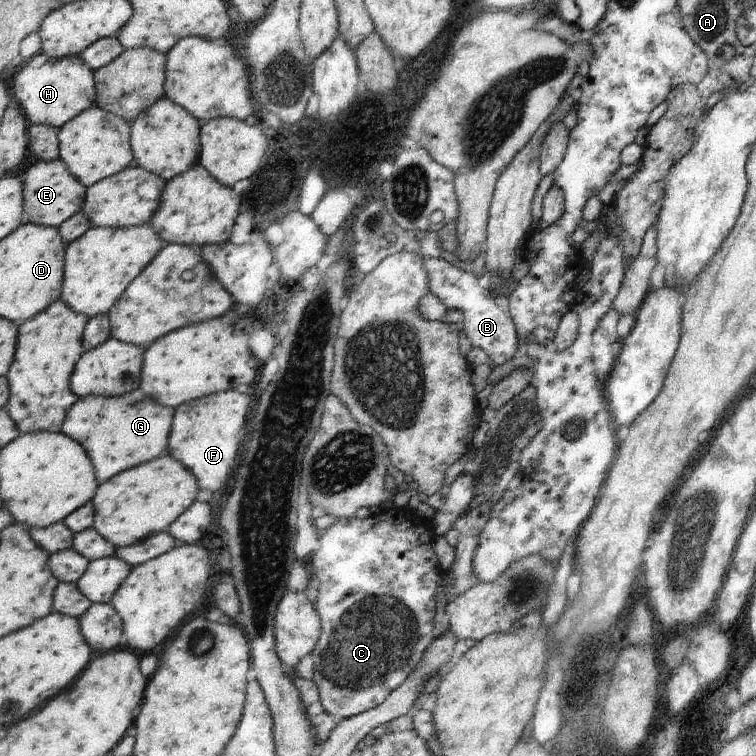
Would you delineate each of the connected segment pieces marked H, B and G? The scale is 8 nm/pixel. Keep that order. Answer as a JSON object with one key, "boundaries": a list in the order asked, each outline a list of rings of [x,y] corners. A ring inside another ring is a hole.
{"boundaries":[[[[80,55],[48,59],[40,67],[25,65],[14,75],[15,99],[25,108],[31,122],[61,128],[85,110],[96,106],[97,85],[94,71]]],[[[423,256],[429,274],[429,293],[437,296],[449,310],[463,312],[462,332],[473,348],[479,348],[495,365],[503,364],[517,352],[517,339],[509,315],[504,314],[492,296],[484,289],[479,278],[468,268],[461,268],[451,259]]],[[[141,388],[121,396],[88,396],[79,398],[72,410],[68,412],[63,432],[73,437],[73,440],[85,448],[89,456],[92,457],[99,482],[105,482],[129,468],[141,466],[141,464],[155,460],[168,452],[175,413],[175,408],[169,408],[169,406],[161,404],[160,401],[153,400]]]]}

